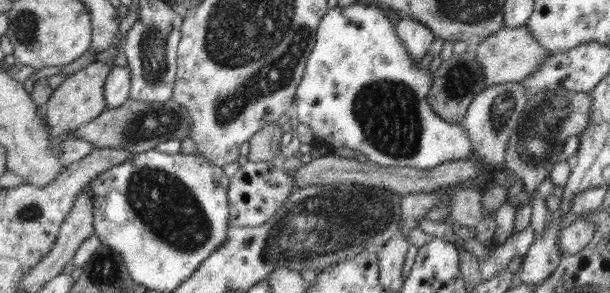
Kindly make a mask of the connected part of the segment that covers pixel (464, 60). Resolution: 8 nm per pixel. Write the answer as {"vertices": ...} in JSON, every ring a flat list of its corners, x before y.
{"vertices":[[470,47,465,55,449,57,439,65,439,69,431,74,432,84,427,96,431,109,449,123,460,123,467,113,469,104,473,98,487,85,483,69,479,67,477,57,473,55,473,48]]}

